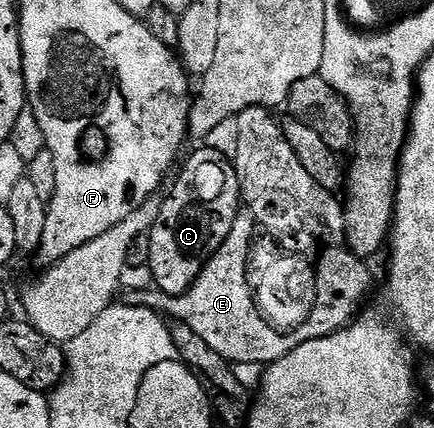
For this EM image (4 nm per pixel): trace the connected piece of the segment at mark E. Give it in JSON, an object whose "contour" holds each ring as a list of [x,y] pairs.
{"contour":[[[247,211],[238,213],[235,227],[231,227],[231,235],[227,235],[219,251],[215,251],[213,258],[203,267],[193,286],[183,295],[161,299],[155,309],[166,318],[173,317],[169,319],[191,327],[191,331],[195,331],[195,335],[199,335],[199,339],[203,339],[203,343],[211,347],[211,351],[223,355],[223,359],[230,363],[261,364],[268,367],[295,351],[295,347],[311,339],[330,337],[337,330],[344,329],[366,304],[365,296],[373,285],[373,273],[365,266],[368,264],[362,258],[350,253],[348,248],[340,244],[322,248],[319,259],[321,297],[315,314],[316,323],[296,337],[274,336],[270,329],[261,325],[261,321],[257,321],[257,313],[253,313],[253,305],[249,305],[249,293],[245,293],[245,257],[247,251],[251,251],[254,236],[255,222],[252,215]]]}

